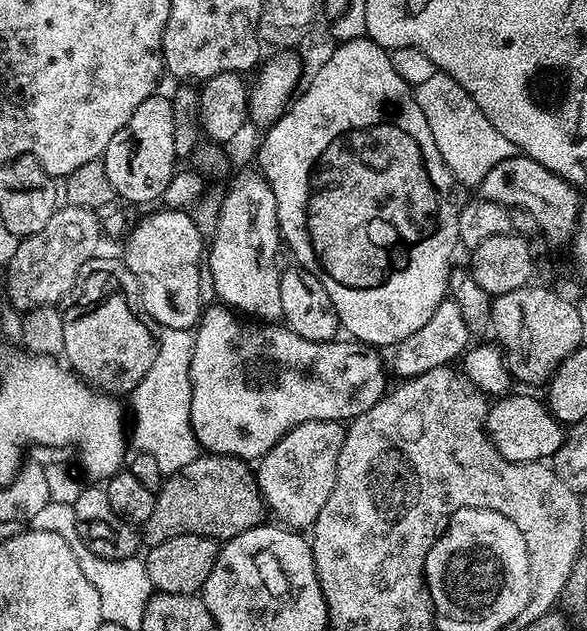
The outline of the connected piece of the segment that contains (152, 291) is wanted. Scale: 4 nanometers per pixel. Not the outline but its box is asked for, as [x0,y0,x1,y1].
[121,207,205,330]

